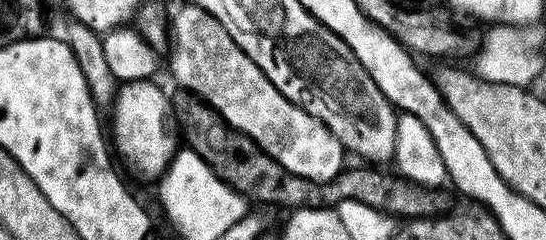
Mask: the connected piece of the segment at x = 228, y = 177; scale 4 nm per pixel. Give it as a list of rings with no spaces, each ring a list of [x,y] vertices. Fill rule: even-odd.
[[[178,90],[175,93],[172,96],[174,113],[185,147],[187,144],[190,152],[200,154],[200,158],[204,158],[204,162],[210,167],[211,173],[221,183],[227,184],[229,188],[240,193],[251,205],[275,204],[278,208],[286,208],[285,210],[333,209],[340,202],[351,200],[352,202],[364,202],[364,206],[372,206],[372,210],[384,212],[395,218],[401,218],[401,216],[414,218],[419,215],[420,189],[417,184],[409,183],[394,174],[385,176],[384,173],[378,172],[382,170],[374,166],[347,167],[326,184],[300,178],[300,174],[292,174],[284,170],[280,162],[264,154],[264,150],[260,150],[260,146],[256,146],[243,132],[237,132],[230,124],[225,124],[221,116],[197,96],[185,90]]]

